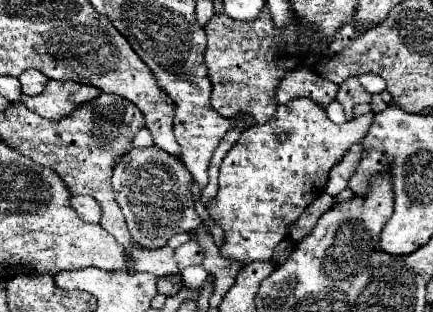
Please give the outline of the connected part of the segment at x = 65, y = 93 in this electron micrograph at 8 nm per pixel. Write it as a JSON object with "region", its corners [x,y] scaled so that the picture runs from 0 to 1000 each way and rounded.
{"region":[[[111,260],[106,285],[92,304],[51,304],[51,330],[65,337],[79,362],[106,381],[139,381],[157,369],[171,343],[226,304],[222,279],[166,266],[166,260]]]}

